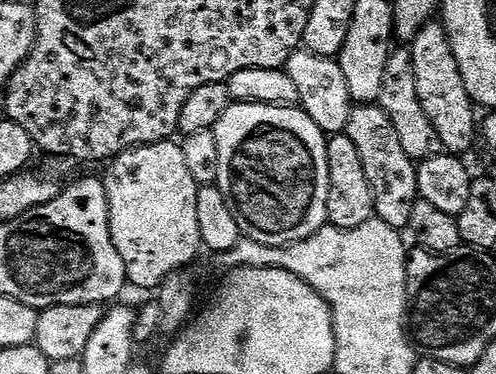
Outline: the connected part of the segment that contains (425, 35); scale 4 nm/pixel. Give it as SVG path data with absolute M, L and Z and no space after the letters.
M441 22L425 24L416 34L414 40L409 41L408 47L412 54L412 66L416 70L416 94L420 94L420 106L424 106L424 114L428 114L428 122L436 130L443 149L451 156L465 157L480 136L480 116L476 111L473 98L468 94L464 86L464 78L460 78L460 66L456 66L456 54L452 54L452 42L446 33L446 26Z

